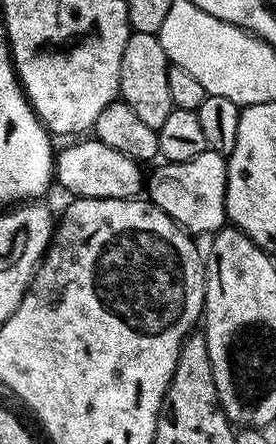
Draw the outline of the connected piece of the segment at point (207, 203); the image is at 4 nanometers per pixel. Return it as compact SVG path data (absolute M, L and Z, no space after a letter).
M206 148L196 159L184 163L159 164L159 169L148 177L149 200L159 205L177 225L187 233L213 235L227 224L226 215L226 162L221 153Z

